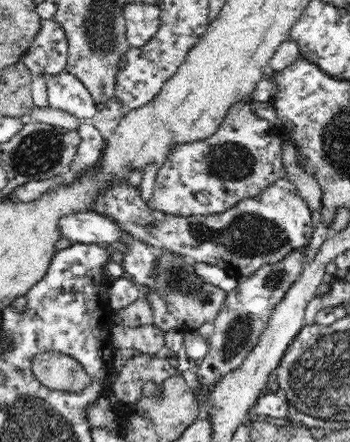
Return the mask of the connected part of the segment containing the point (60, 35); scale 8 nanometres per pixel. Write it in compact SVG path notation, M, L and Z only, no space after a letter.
M53 18L40 21L40 29L29 49L23 53L21 62L33 77L50 77L65 71L68 43L66 33Z

